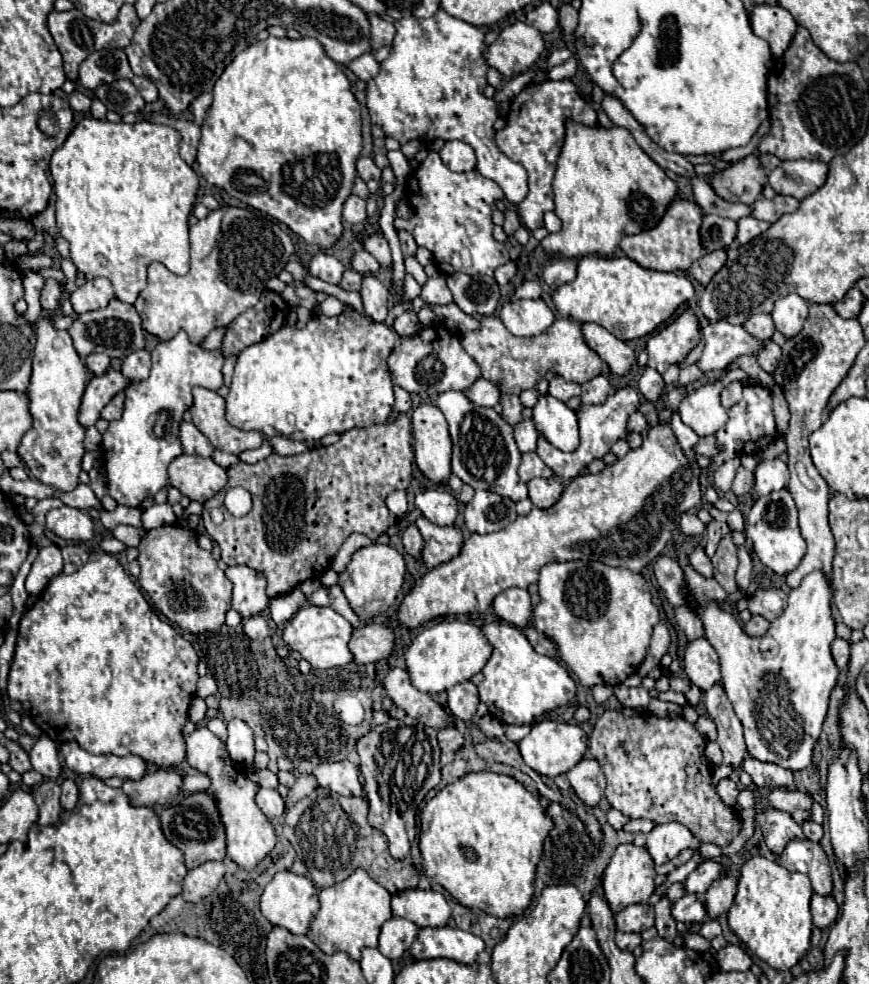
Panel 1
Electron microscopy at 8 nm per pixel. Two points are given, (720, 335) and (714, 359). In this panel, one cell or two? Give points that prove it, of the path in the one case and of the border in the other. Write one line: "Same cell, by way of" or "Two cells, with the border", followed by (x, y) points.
Same cell, by way of (711, 356)

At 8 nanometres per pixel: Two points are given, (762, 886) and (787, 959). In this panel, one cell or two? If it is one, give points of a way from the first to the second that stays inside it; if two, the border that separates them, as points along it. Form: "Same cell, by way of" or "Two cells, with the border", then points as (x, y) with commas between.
Same cell, by way of (781, 943), (786, 954)

